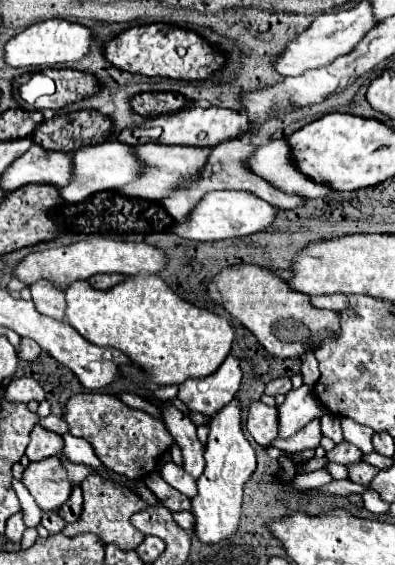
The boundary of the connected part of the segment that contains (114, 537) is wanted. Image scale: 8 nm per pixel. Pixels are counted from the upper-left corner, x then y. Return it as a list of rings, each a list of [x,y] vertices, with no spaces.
[[[93,473],[91,479],[87,479],[83,483],[83,497],[85,497],[85,509],[83,509],[83,515],[79,521],[75,523],[69,523],[63,533],[67,537],[75,537],[79,533],[99,533],[103,537],[103,543],[115,543],[119,545],[121,549],[137,549],[137,545],[143,543],[145,535],[139,533],[133,523],[131,523],[131,517],[139,511],[145,511],[147,509],[147,503],[137,497],[133,491],[129,491],[127,487],[121,487],[121,485],[115,485],[111,481],[105,481],[101,479],[99,475]]]

